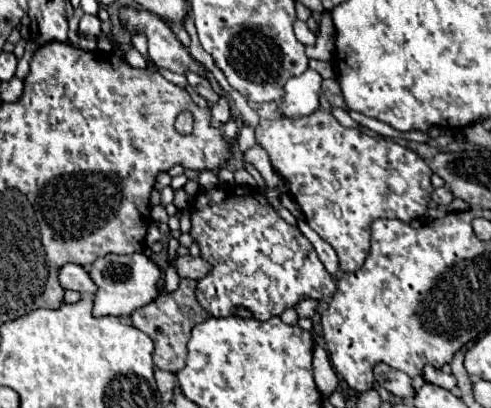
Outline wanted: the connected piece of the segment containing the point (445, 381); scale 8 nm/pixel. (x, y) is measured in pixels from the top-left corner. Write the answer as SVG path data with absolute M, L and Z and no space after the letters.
M427 365L427 367L423 369L423 377L425 377L429 383L439 385L439 387L445 387L445 389L449 389L449 391L455 391L455 387L457 387L457 379L455 379L451 373L447 373L447 371L443 371L443 369L435 369L435 367L431 367L431 365Z

